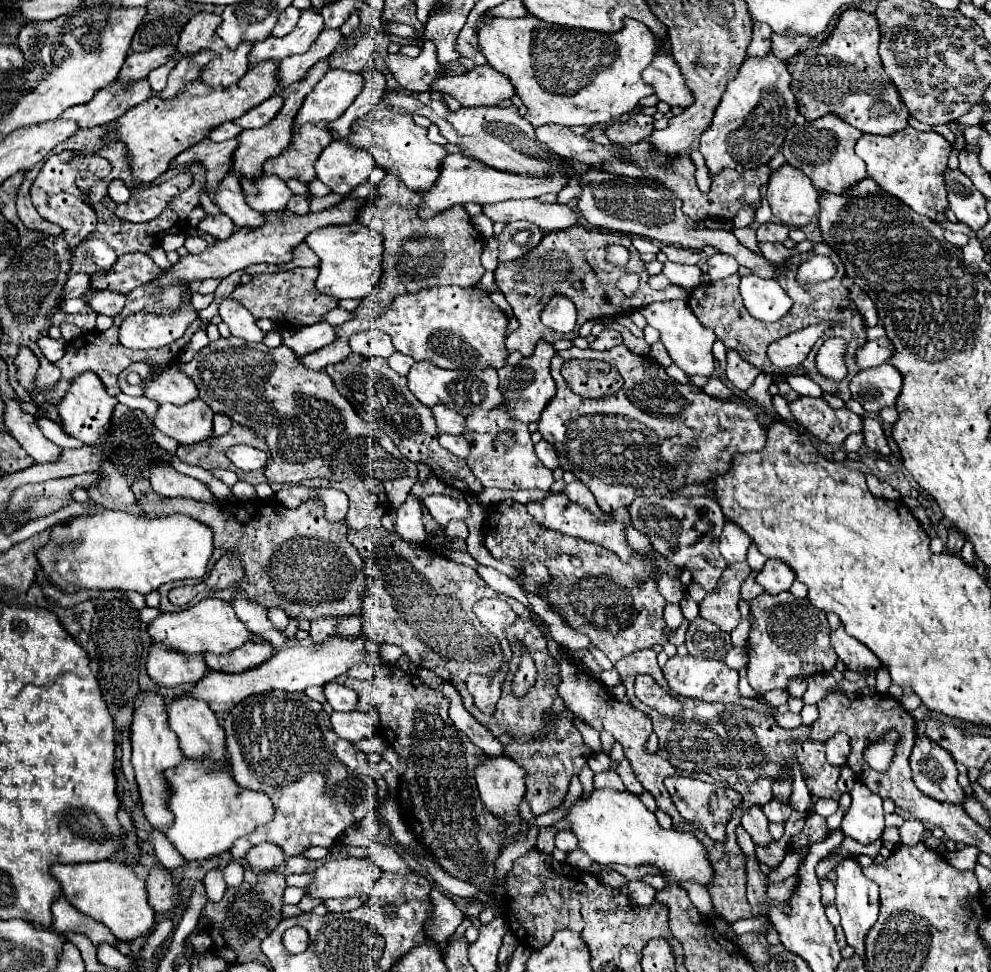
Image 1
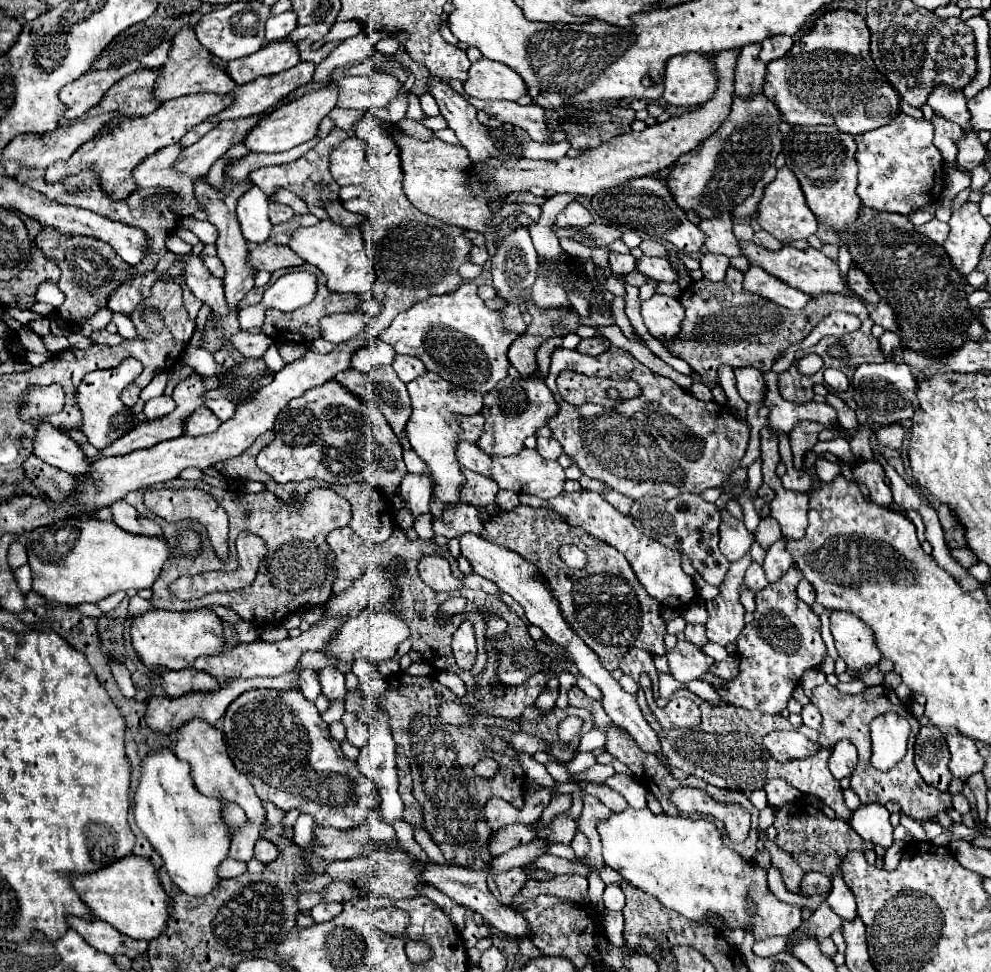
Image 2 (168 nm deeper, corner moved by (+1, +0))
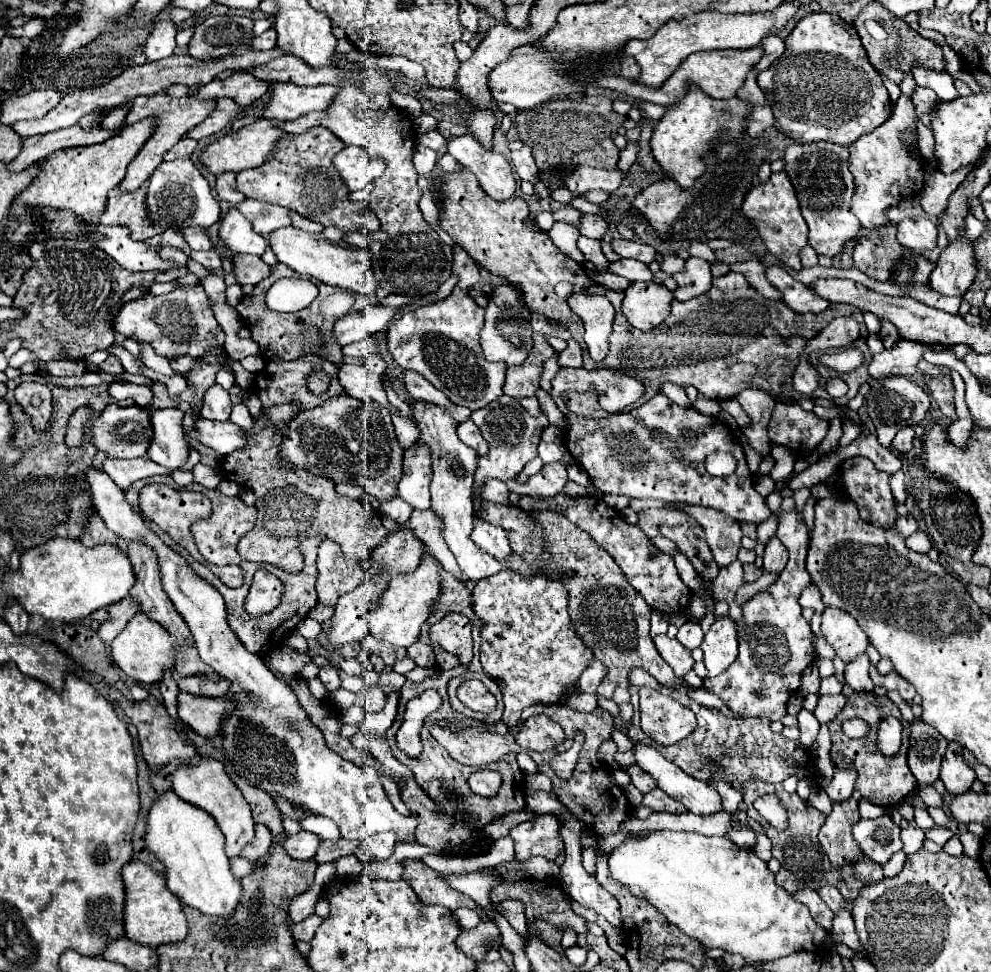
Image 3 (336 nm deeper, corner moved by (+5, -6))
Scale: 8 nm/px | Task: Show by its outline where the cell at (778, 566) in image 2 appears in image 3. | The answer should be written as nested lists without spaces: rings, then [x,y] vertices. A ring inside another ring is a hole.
[[[773,537],[767,545],[765,545],[765,555],[763,555],[763,569],[767,573],[779,575],[785,567],[787,561],[787,549],[785,545],[781,545],[781,541],[777,541],[777,537]]]

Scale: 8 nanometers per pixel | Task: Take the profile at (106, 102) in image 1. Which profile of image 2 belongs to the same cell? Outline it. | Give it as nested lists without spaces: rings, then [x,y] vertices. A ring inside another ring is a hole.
[[[97,115],[93,119],[87,119],[87,121],[81,121],[73,127],[61,127],[61,129],[55,129],[51,133],[45,133],[41,137],[27,137],[27,135],[21,135],[17,139],[13,139],[13,143],[9,143],[5,147],[5,151],[1,151],[1,161],[17,161],[23,169],[47,169],[49,165],[57,163],[57,161],[67,161],[73,151],[77,147],[81,147],[83,143],[87,143],[89,139],[93,139],[97,135],[97,131],[111,119],[111,115]]]

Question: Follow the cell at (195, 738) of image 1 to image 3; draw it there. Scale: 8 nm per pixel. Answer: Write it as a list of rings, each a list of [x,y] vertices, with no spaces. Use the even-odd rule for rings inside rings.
[[[203,757],[201,765],[195,765],[195,767],[181,765],[181,767],[177,767],[177,771],[173,773],[173,791],[179,797],[183,797],[185,801],[205,809],[207,813],[211,813],[215,817],[217,825],[221,827],[221,831],[225,835],[227,857],[239,855],[241,849],[253,839],[255,821],[253,821],[253,815],[251,815],[251,807],[243,799],[237,785],[231,781],[231,777],[225,773],[221,761],[217,761],[213,757]]]

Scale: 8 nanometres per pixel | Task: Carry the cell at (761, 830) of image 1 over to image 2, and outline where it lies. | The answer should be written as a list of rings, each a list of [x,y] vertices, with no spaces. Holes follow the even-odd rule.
[[[761,833],[761,837],[763,837],[763,843],[765,843],[765,849],[771,853],[771,863],[773,863],[775,867],[779,867],[779,871],[781,871],[781,875],[783,875],[785,887],[787,887],[791,893],[805,895],[803,891],[799,891],[799,889],[801,889],[801,881],[803,881],[805,871],[803,871],[803,869],[801,869],[801,867],[799,867],[787,853],[779,851],[775,843],[767,841],[765,833]]]

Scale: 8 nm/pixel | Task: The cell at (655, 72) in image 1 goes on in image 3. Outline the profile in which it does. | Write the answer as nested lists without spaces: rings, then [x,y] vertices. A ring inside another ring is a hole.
[[[753,47],[753,49],[733,49],[733,51],[699,51],[699,53],[691,53],[677,69],[675,73],[663,83],[661,89],[645,89],[643,85],[637,83],[629,83],[625,79],[619,77],[607,77],[605,81],[601,81],[601,87],[619,91],[619,93],[627,93],[635,99],[643,99],[643,101],[651,101],[657,105],[675,105],[677,101],[681,101],[681,97],[685,97],[685,91],[691,85],[697,85],[705,95],[713,97],[713,99],[731,99],[735,97],[737,89],[743,85],[745,75],[749,73],[749,69],[753,65],[757,65],[757,61],[761,59],[761,47]]]

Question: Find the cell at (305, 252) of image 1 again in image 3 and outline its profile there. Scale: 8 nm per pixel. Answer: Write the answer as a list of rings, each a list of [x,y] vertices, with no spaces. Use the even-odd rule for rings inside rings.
[[[235,255],[233,257],[235,277],[239,285],[257,285],[259,281],[267,279],[271,275],[271,265],[267,265],[259,255]]]

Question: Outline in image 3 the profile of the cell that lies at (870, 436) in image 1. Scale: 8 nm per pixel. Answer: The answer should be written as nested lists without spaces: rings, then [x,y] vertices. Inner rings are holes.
[[[911,427],[899,429],[897,435],[895,435],[895,439],[893,439],[893,443],[891,443],[891,447],[893,447],[897,453],[905,455],[905,453],[911,451],[911,447],[913,447],[913,439],[915,439],[915,433],[913,433]]]

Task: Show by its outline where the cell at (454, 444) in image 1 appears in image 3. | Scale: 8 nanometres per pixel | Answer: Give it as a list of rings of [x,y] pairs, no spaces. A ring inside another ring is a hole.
[[[489,479],[483,487],[479,485],[473,485],[473,491],[477,491],[483,499],[487,501],[493,501],[493,503],[503,503],[503,505],[509,505],[509,491],[505,487],[503,481],[499,479]]]

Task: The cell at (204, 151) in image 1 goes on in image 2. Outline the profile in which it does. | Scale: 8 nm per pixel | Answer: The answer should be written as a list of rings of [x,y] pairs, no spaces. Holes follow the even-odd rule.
[[[179,145],[163,147],[161,151],[149,155],[133,169],[133,179],[137,183],[137,191],[141,189],[155,189],[157,193],[173,193],[179,199],[179,205],[171,209],[179,217],[191,215],[195,209],[201,209],[199,201],[193,195],[191,183],[185,175],[173,169],[177,155],[181,153]]]

